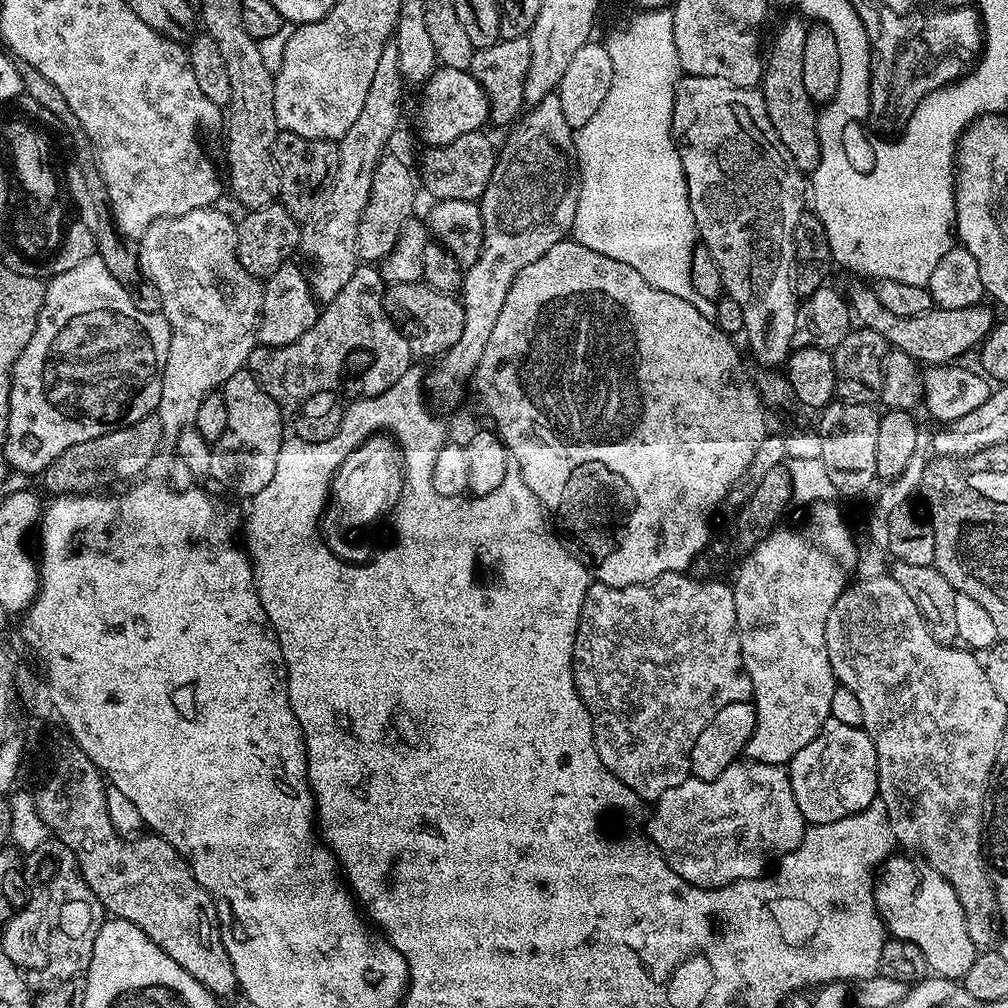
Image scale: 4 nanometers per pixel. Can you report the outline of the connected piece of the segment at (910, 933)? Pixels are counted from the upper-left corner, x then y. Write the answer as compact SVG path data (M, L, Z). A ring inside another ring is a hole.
M896 854L884 861L876 878L876 908L884 920L885 929L895 939L914 942L922 954L926 954L929 969L945 980L959 981L970 970L978 949L970 942L970 934L966 934L966 918L962 910L962 902L958 902L958 894L934 866L930 866L919 858L908 854Z

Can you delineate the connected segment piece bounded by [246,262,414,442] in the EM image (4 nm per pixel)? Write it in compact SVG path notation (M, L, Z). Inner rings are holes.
M368 262L361 263L354 270L350 282L338 291L332 301L323 305L314 326L310 326L310 330L302 334L302 338L277 348L257 346L249 354L247 371L256 374L257 382L280 407L285 425L303 440L318 442L330 438L338 430L349 402L361 396L377 396L390 390L390 386L394 386L394 382L398 382L398 378L402 378L402 374L413 367L413 345L412 348L408 345L409 337L388 316L388 311L384 308L385 291L386 285L380 276L379 267Z

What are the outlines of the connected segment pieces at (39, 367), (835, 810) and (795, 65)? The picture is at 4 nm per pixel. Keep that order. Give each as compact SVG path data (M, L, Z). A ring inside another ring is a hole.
M99 254L85 258L79 266L66 270L66 274L51 277L44 289L44 301L34 334L30 338L30 342L26 342L26 350L22 350L18 362L12 367L8 433L6 434L6 446L2 450L2 458L8 463L9 469L13 473L36 472L36 474L43 474L46 466L50 466L50 462L54 462L54 458L58 458L58 454L70 450L70 446L78 446L78 442L90 442L90 438L98 438L110 430L130 426L130 422L138 422L138 418L153 415L160 406L162 374L166 370L166 358L170 354L171 337L172 327L168 325L168 319L160 312L146 314L146 310L138 310L138 306L134 306L134 302L122 286L122 282L118 282L118 278L114 278L114 274L110 274L106 262Z
M829 719L820 733L809 744L802 746L802 750L798 750L798 754L794 754L794 758L786 765L790 786L794 790L794 802L798 802L798 810L802 810L805 821L812 826L838 822L838 818L858 814L866 806L870 806L878 796L877 766L878 754L874 750L874 742L863 727L846 726L846 722L833 719Z
M799 15L796 16L781 22L780 29L772 40L772 49L769 52L767 49L762 91L766 114L770 114L770 122L778 138L782 138L786 150L790 150L798 170L811 174L820 161L820 139L816 133L818 108L813 104L810 94L806 94L806 86L802 84L802 53L809 25Z

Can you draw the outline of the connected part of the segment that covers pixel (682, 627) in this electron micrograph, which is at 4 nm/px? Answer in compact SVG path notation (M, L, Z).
M667 572L654 581L654 587L646 584L631 584L625 588L615 588L594 582L588 587L588 593L582 606L580 628L576 632L576 645L572 655L572 673L576 679L576 689L592 719L592 737L598 750L598 758L623 782L627 788L634 790L645 802L655 802L666 790L674 790L682 781L689 779L692 771L692 751L698 734L722 710L722 706L734 702L748 702L752 699L752 683L744 669L740 635L736 629L734 612L734 594L727 583L715 578L696 579L682 572Z

